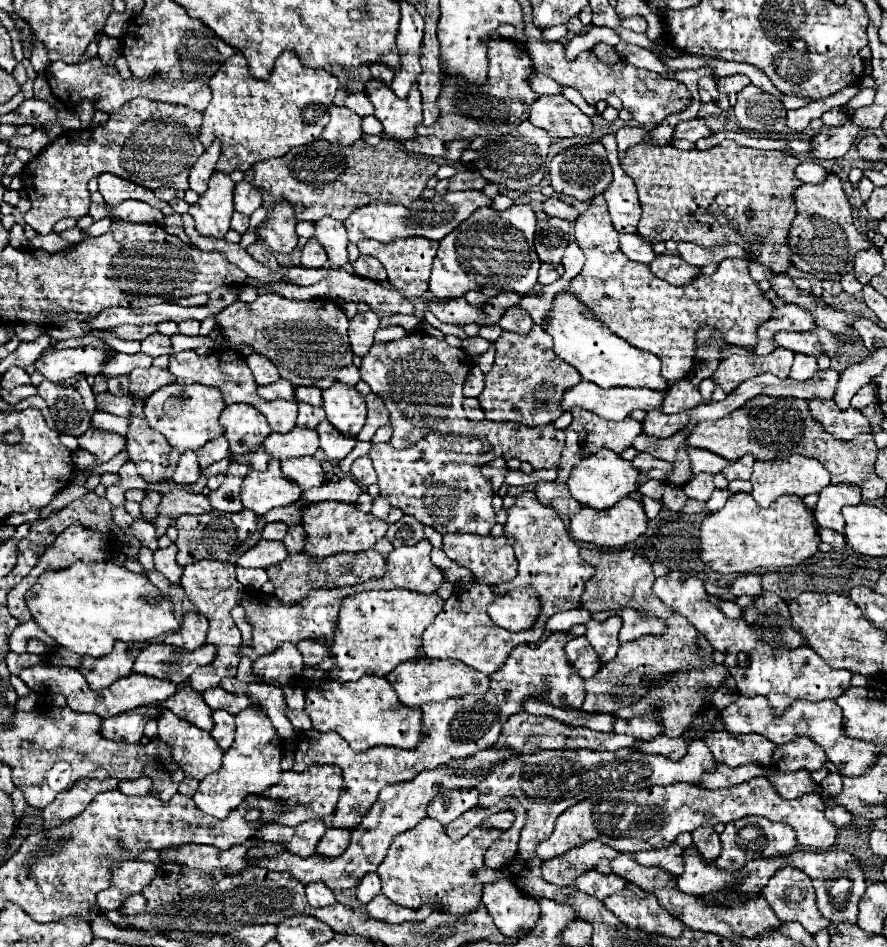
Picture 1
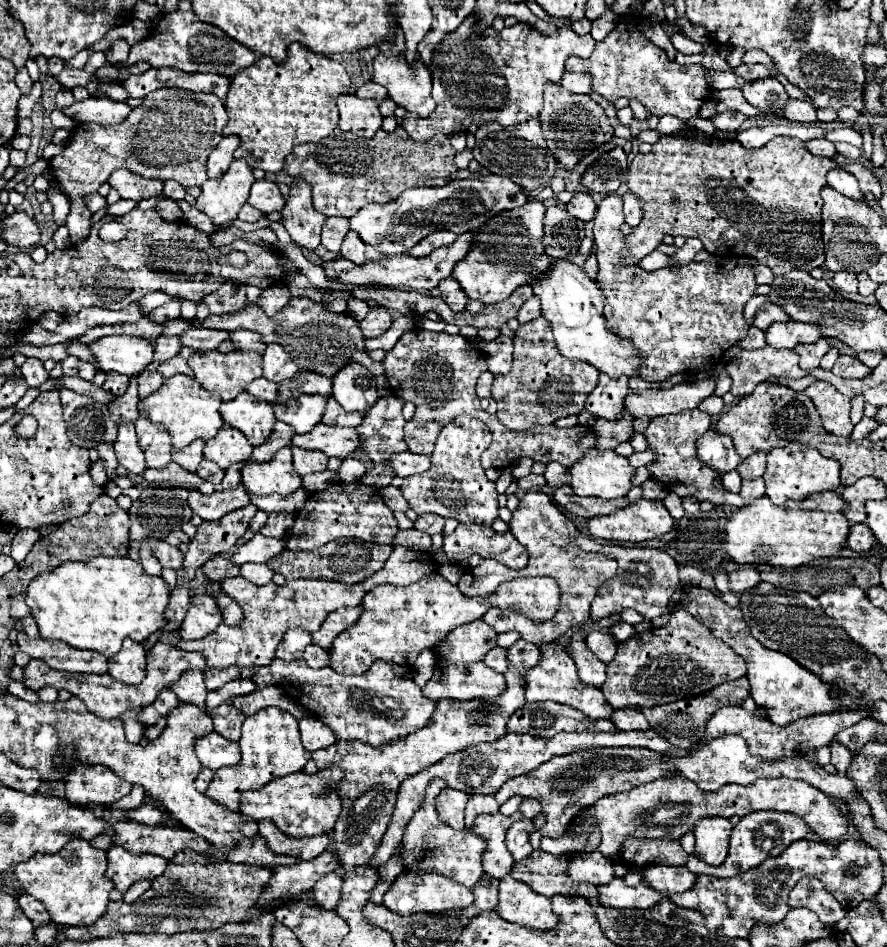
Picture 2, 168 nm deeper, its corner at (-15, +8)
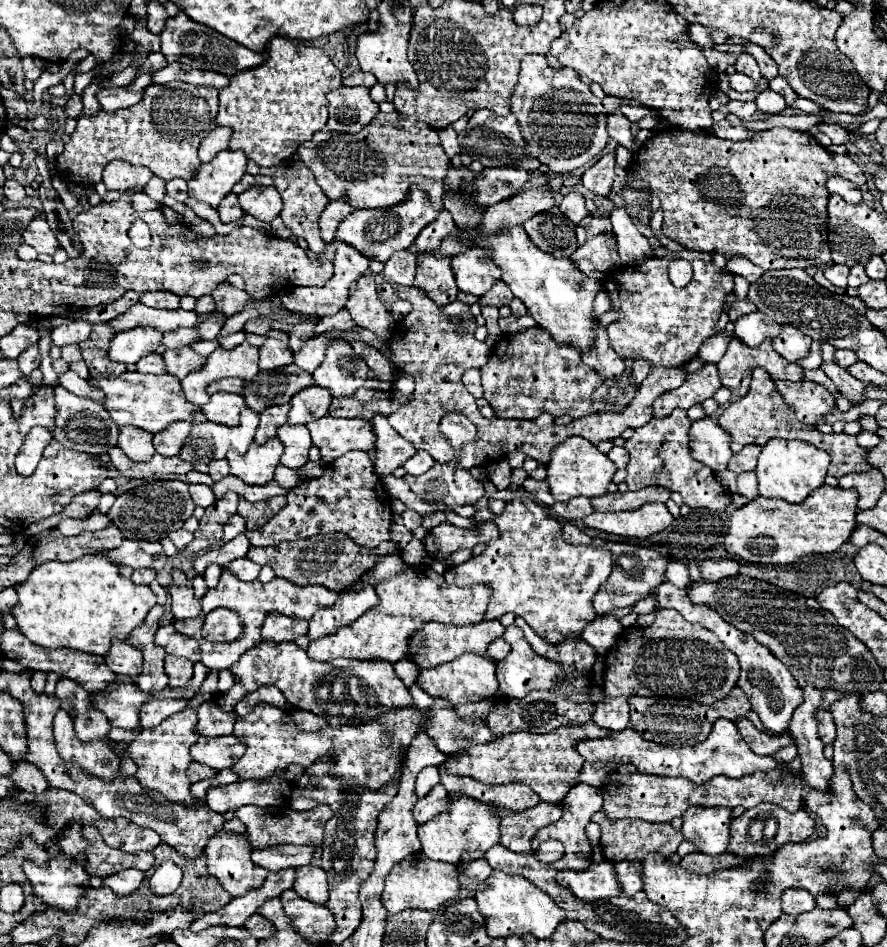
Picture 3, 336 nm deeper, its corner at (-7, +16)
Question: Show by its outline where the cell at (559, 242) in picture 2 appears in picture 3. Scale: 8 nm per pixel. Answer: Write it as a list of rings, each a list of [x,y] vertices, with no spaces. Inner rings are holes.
[[[558,208],[532,216],[524,222],[524,230],[540,250],[552,252],[554,256],[570,256],[578,248],[576,224],[564,218]]]

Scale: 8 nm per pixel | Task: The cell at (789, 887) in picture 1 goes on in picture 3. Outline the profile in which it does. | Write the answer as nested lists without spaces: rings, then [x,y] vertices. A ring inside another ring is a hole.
[[[788,888],[782,894],[782,910],[786,914],[800,914],[806,910],[816,908],[816,898],[810,892],[804,892],[802,888]]]

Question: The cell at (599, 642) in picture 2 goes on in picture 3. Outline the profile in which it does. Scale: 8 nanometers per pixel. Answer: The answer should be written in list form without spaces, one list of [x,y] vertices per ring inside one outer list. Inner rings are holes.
[[[598,616],[584,628],[582,640],[596,648],[596,654],[604,656],[608,648],[614,644],[614,640],[620,636],[620,632],[622,632],[620,620],[616,620],[614,616]]]

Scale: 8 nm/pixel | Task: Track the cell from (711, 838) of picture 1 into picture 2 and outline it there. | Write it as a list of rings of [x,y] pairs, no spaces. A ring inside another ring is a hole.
[[[722,816],[700,818],[694,826],[694,836],[696,836],[694,854],[710,866],[720,866],[728,854],[730,832],[732,824],[728,818]]]

